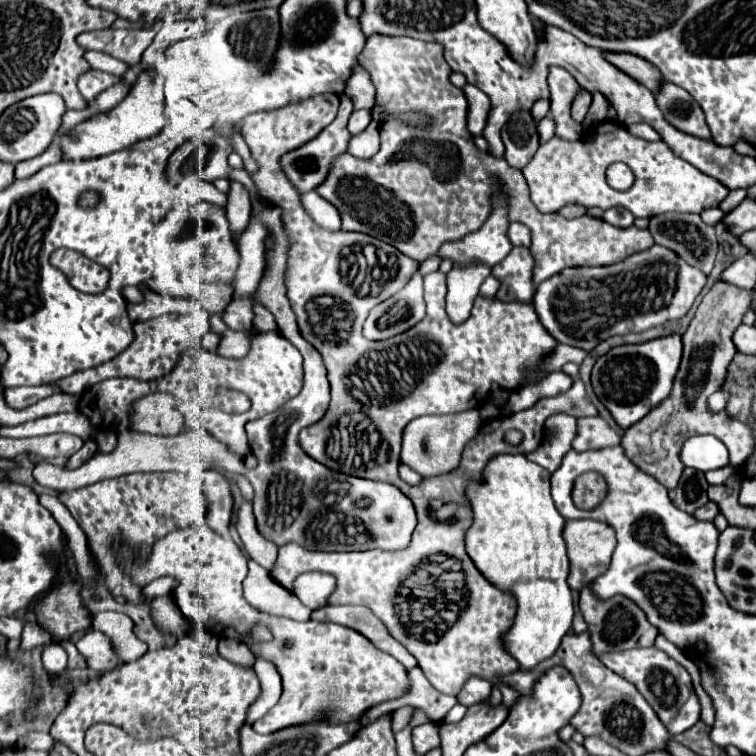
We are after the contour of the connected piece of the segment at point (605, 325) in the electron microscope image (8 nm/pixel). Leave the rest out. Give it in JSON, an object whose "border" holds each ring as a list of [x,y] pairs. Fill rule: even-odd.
{"border":[[[654,244],[650,250],[604,268],[566,268],[566,272],[538,284],[534,308],[554,340],[590,352],[610,336],[644,332],[682,318],[704,284],[706,274],[702,270],[694,270],[694,266],[682,262],[674,250]]]}

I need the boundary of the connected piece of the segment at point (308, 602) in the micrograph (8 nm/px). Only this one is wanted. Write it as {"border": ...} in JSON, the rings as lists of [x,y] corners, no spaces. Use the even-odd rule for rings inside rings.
{"border":[[[320,572],[300,574],[292,584],[294,594],[310,610],[318,610],[320,606],[328,604],[328,598],[330,594],[334,594],[334,588],[336,588],[336,578]]]}

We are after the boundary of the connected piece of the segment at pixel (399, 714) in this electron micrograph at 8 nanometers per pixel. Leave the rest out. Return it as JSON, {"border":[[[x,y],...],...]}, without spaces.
{"border":[[[402,706],[402,708],[398,708],[398,710],[392,714],[392,730],[394,730],[394,732],[400,732],[402,728],[406,728],[406,724],[408,724],[410,718],[412,718],[412,714],[414,714],[414,708],[412,708],[412,706]]]}

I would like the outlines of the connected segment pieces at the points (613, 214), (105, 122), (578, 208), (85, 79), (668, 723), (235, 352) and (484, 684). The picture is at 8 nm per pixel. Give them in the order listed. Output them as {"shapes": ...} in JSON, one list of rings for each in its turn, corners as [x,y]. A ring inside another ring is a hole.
{"shapes":[[[[618,206],[606,210],[602,218],[604,218],[608,224],[614,224],[616,228],[628,228],[628,226],[632,226],[632,222],[634,222],[634,214],[630,214],[626,208],[618,208]]],[[[144,72],[138,76],[138,82],[134,84],[134,90],[110,110],[110,114],[102,114],[100,118],[90,118],[84,120],[82,124],[74,126],[64,138],[62,138],[62,150],[64,150],[64,160],[86,160],[86,158],[96,158],[104,154],[112,154],[118,150],[128,148],[130,144],[150,138],[158,134],[164,124],[164,94],[160,90],[160,82],[152,76],[152,72]]],[[[570,204],[570,206],[564,206],[562,210],[558,210],[558,214],[562,214],[564,218],[580,218],[580,216],[586,214],[586,206]]],[[[88,70],[86,74],[82,74],[80,76],[80,80],[78,80],[78,90],[80,90],[80,94],[84,96],[84,100],[88,102],[88,106],[90,106],[90,102],[94,102],[104,90],[108,90],[108,88],[112,88],[114,84],[118,84],[118,82],[122,82],[122,76],[114,76],[114,74],[110,74],[110,72],[104,72],[104,70]]],[[[650,646],[650,648],[626,650],[626,652],[608,652],[608,654],[602,654],[600,660],[612,672],[620,674],[622,678],[626,678],[638,688],[638,692],[654,708],[654,712],[658,714],[658,718],[662,720],[662,724],[668,728],[672,736],[692,728],[700,720],[700,704],[692,690],[690,674],[662,650]]],[[[213,317],[210,321],[211,330],[218,332],[222,336],[220,340],[220,346],[216,348],[216,354],[218,356],[224,356],[224,358],[242,358],[246,352],[248,352],[248,346],[250,346],[250,334],[254,334],[254,330],[244,330],[244,332],[234,332],[230,330],[222,319]]],[[[470,678],[470,680],[464,684],[462,692],[458,694],[458,702],[464,704],[464,706],[474,706],[474,704],[482,702],[482,697],[483,701],[488,699],[486,695],[489,694],[491,687],[492,683],[487,680]]]]}

